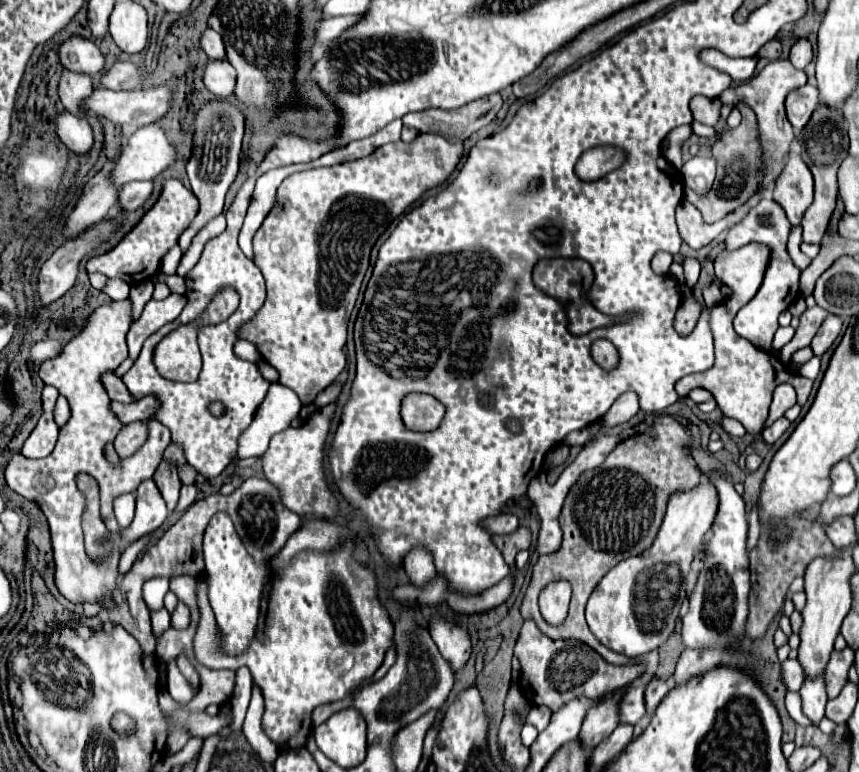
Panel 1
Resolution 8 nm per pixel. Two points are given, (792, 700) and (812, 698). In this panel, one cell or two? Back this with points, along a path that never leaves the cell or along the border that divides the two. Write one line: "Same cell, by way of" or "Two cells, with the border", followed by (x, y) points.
Two cells, with the border (799, 693), (802, 700), (803, 712), (805, 713), (805, 716), (807, 716), (807, 718), (811, 720), (811, 722), (813, 722), (814, 725)

